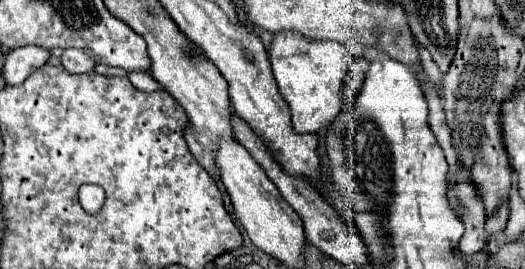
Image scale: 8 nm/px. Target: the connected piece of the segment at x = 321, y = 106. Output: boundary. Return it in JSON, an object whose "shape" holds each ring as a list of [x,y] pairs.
{"shape":[[[278,33],[270,45],[270,63],[282,99],[292,113],[294,133],[318,133],[342,109],[340,93],[348,73],[348,53],[336,41],[306,41],[294,33]]]}

